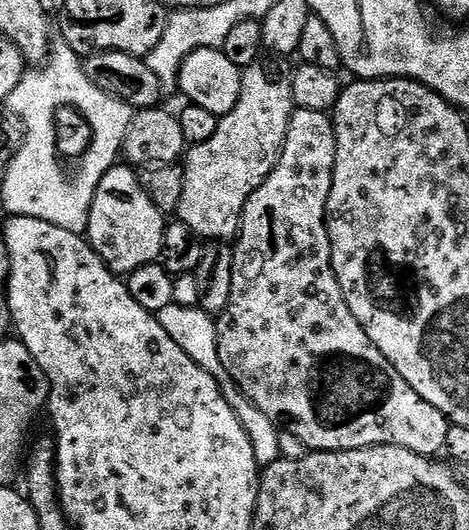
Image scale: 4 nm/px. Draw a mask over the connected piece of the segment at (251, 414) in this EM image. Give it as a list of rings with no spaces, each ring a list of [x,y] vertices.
[[[173,304],[162,308],[158,312],[158,317],[162,328],[166,328],[166,336],[170,336],[170,340],[174,340],[174,344],[178,344],[178,348],[182,348],[182,352],[186,352],[186,356],[190,356],[190,360],[194,360],[194,364],[198,364],[203,370],[210,372],[210,376],[214,376],[222,396],[226,396],[226,400],[232,411],[238,416],[242,428],[246,428],[246,436],[250,436],[250,444],[254,444],[254,456],[257,464],[263,468],[278,461],[282,456],[282,450],[280,450],[281,431],[272,423],[270,416],[266,416],[266,412],[259,410],[241,392],[238,384],[234,384],[230,372],[226,372],[226,368],[222,368],[222,356],[218,356],[216,322],[213,315],[206,313],[199,306],[177,306]]]

